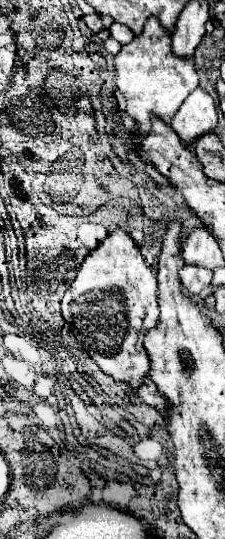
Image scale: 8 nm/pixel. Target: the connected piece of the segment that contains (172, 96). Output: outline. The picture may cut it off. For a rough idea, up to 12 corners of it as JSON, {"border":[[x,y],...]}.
{"border":[[150,17],[116,59],[136,139],[166,125],[198,87]]}

